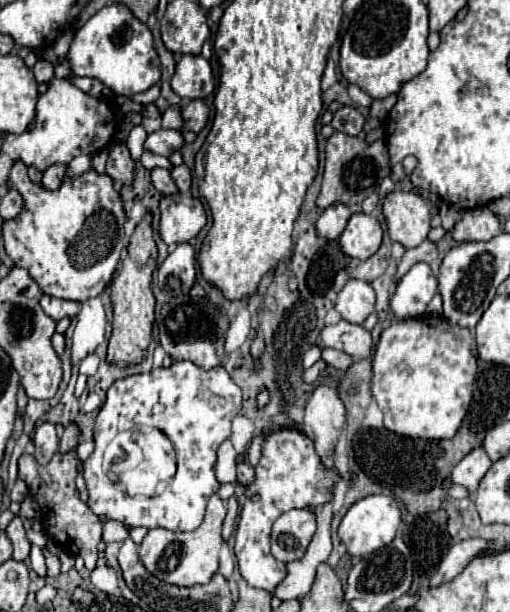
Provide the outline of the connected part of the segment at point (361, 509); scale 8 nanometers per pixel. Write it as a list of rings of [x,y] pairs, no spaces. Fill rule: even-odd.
[[[384,494],[366,496],[350,506],[350,510],[346,512],[346,516],[340,522],[338,536],[340,536],[342,544],[346,546],[348,554],[364,556],[364,554],[370,554],[370,552],[390,544],[396,536],[400,522],[402,522],[402,514],[400,514],[400,508],[392,496],[384,496]]]

